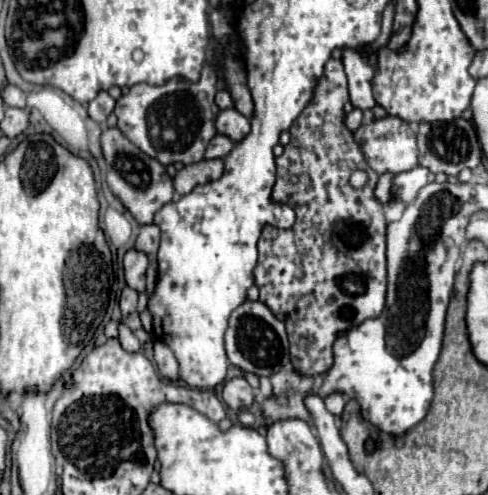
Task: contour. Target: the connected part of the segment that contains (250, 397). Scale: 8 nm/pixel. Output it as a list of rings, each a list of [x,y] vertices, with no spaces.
[[[233,378],[223,386],[223,400],[229,408],[239,412],[239,410],[247,410],[253,404],[255,394],[245,378]]]

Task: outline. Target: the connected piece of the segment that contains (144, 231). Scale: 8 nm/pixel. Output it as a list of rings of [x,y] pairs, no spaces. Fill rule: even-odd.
[[[155,224],[141,226],[141,232],[139,232],[139,236],[137,236],[135,250],[139,250],[139,252],[145,252],[145,254],[149,256],[149,262],[151,262],[151,266],[155,264],[157,250],[159,250],[159,228],[157,228]]]

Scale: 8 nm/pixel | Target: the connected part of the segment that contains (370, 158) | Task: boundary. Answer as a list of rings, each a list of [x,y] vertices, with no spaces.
[[[387,116],[383,120],[375,120],[367,126],[361,126],[355,132],[357,142],[363,148],[367,164],[377,172],[377,174],[399,174],[399,172],[409,172],[417,166],[417,144],[415,144],[415,132],[411,126],[395,116]]]

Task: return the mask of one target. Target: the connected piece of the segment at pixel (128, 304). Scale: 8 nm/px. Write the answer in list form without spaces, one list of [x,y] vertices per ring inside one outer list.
[[[125,288],[123,294],[121,294],[121,300],[119,300],[119,306],[121,306],[123,318],[129,316],[131,312],[135,312],[135,308],[137,308],[137,292],[131,290],[131,288]]]

